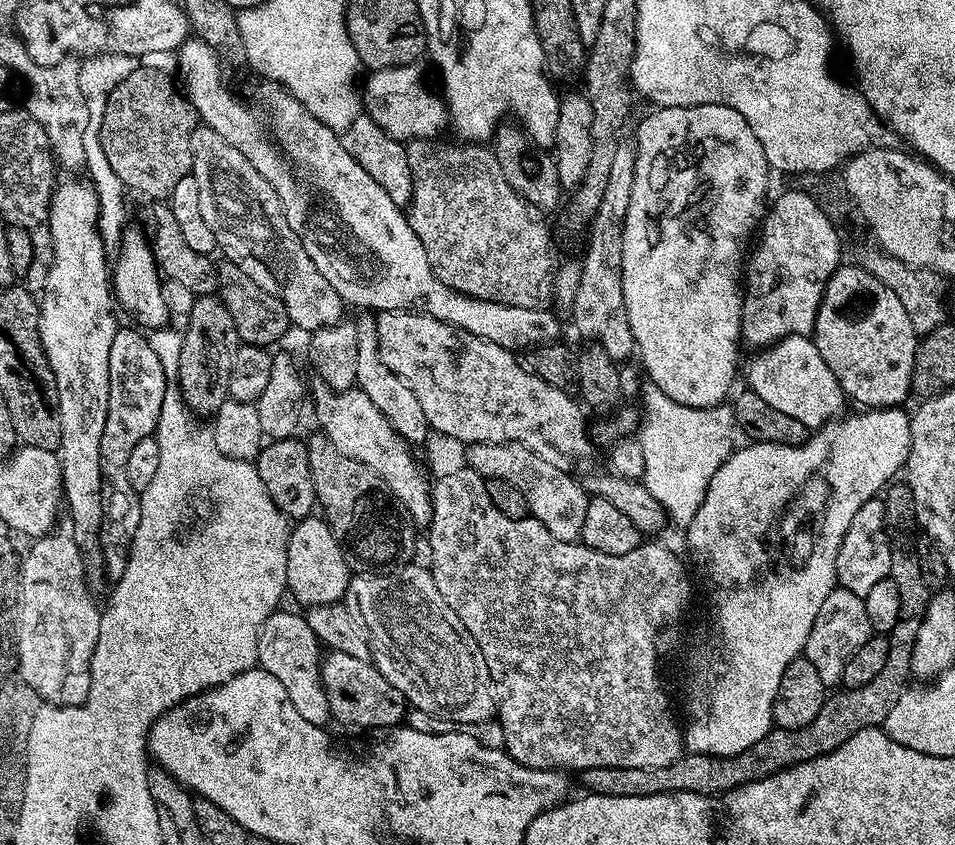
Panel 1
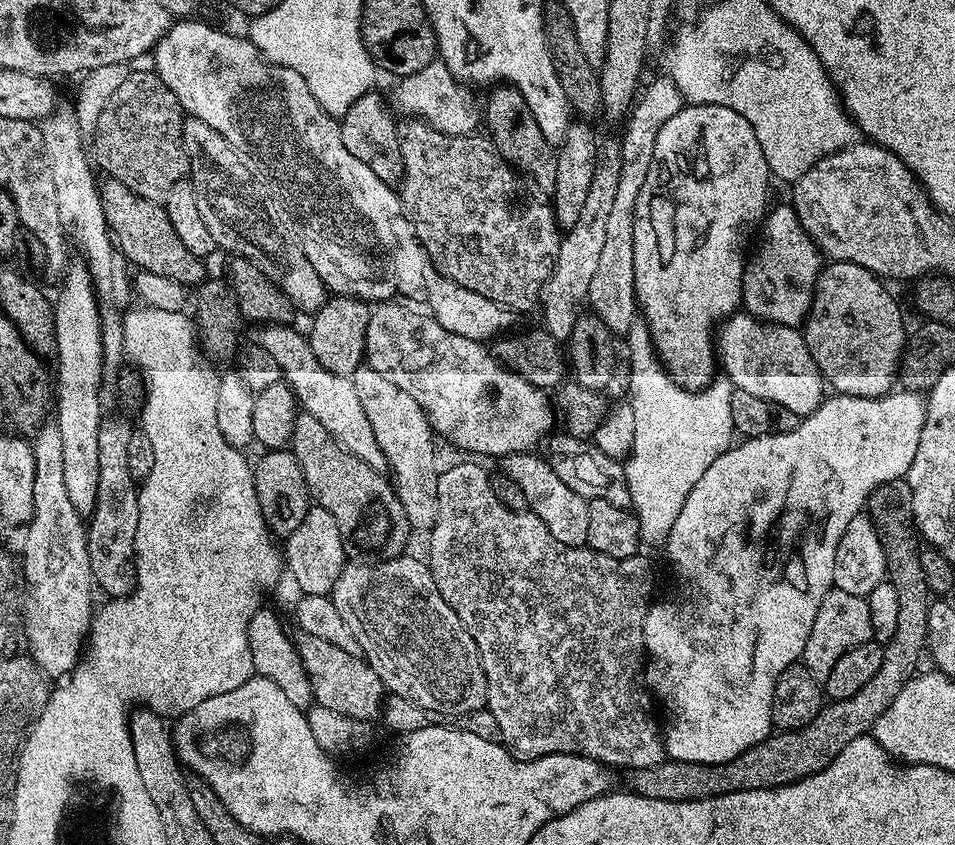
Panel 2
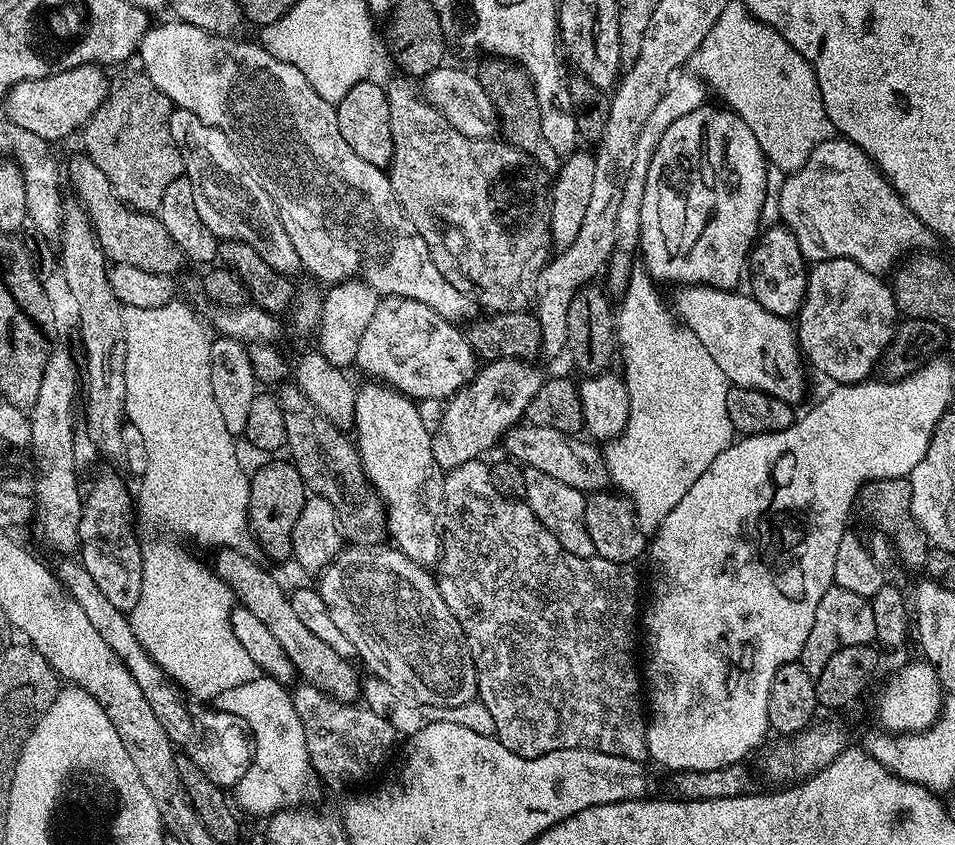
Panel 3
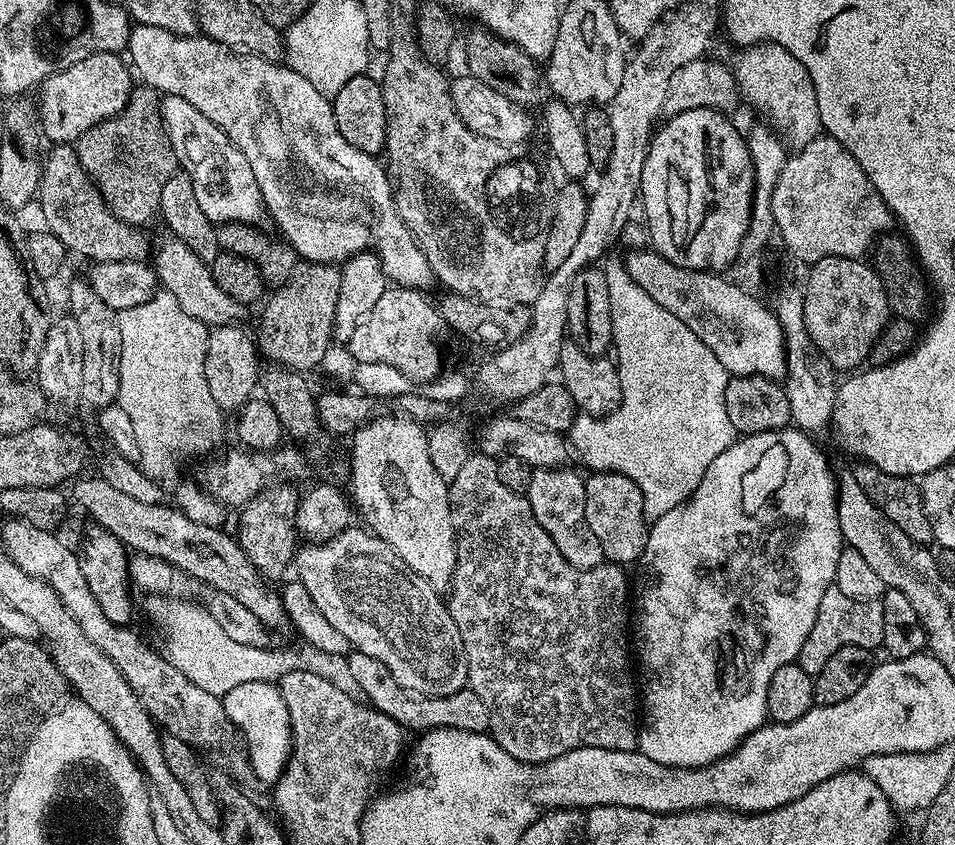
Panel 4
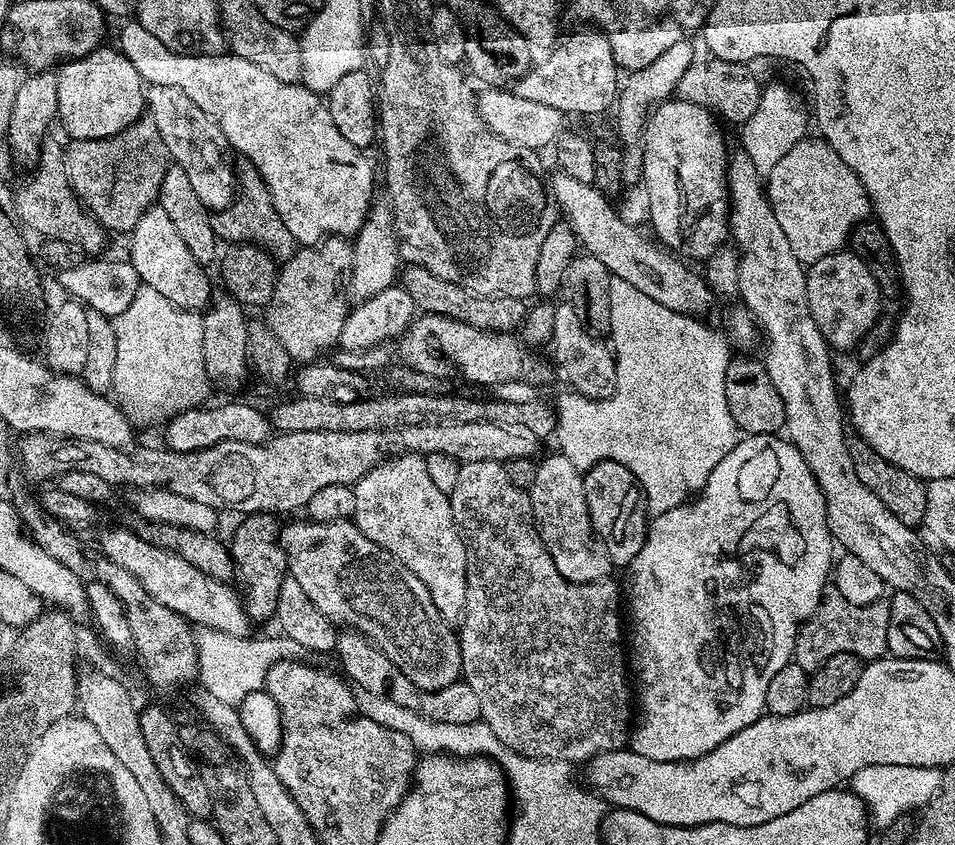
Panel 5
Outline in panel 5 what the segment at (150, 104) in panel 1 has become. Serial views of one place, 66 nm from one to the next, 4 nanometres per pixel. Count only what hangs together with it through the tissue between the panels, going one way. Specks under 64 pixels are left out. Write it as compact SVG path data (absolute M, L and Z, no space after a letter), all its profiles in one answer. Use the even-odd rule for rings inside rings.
M141 118L126 130L119 132L117 136L101 140L72 140L69 145L69 148L63 149L64 169L68 171L68 180L72 183L76 199L95 216L100 227L109 233L131 233L142 218L142 214L146 214L146 210L159 201L162 178L166 178L166 170L170 166L166 142L162 142L158 126L150 118Z

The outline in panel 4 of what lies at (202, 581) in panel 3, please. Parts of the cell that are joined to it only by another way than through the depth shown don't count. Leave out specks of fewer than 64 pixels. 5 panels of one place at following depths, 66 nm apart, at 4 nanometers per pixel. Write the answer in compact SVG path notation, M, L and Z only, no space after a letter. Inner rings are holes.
M152 596L153 604L152 620L160 624L160 632L164 635L164 648L168 661L186 674L191 682L223 698L236 686L242 686L246 674L262 673L262 658L258 654L258 648L241 646L239 642L233 642L222 631L222 626L214 622L207 607L195 608L180 598L165 598Z

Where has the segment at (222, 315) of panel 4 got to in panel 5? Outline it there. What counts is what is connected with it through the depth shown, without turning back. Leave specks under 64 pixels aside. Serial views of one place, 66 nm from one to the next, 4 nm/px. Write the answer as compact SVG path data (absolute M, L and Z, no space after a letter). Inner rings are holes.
M153 206L142 214L142 218L130 233L132 239L132 256L130 263L140 276L140 283L145 288L158 290L162 298L166 298L174 306L187 308L189 310L204 310L209 307L208 295L212 292L212 284L208 281L205 265L200 264L190 254L186 247L186 242L175 228L174 222L170 222L170 217L166 210L159 206Z

